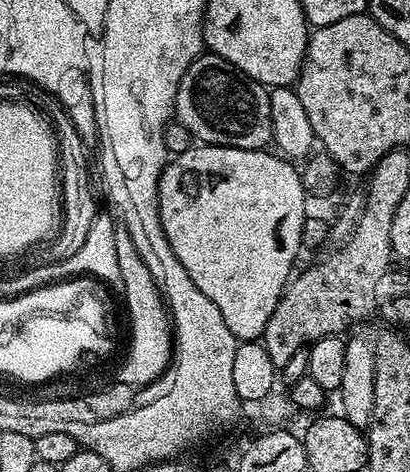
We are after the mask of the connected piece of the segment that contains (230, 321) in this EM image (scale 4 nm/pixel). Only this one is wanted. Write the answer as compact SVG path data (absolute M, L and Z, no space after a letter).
M193 145L185 153L174 156L163 169L163 176L159 178L159 216L161 217L161 229L181 265L185 265L185 273L193 280L193 285L221 309L221 317L225 317L225 325L229 325L229 333L235 335L236 340L258 340L262 336L269 317L273 317L273 309L277 309L277 301L287 290L289 280L292 278L291 266L295 263L299 251L303 247L301 241L301 229L305 212L308 210L308 196L303 190L303 177L297 170L294 162L280 157L278 154L270 155L270 150L250 151L249 149L233 149L232 147L212 147L210 145Z

